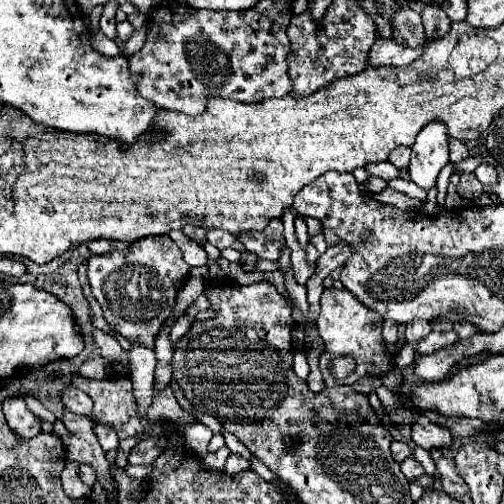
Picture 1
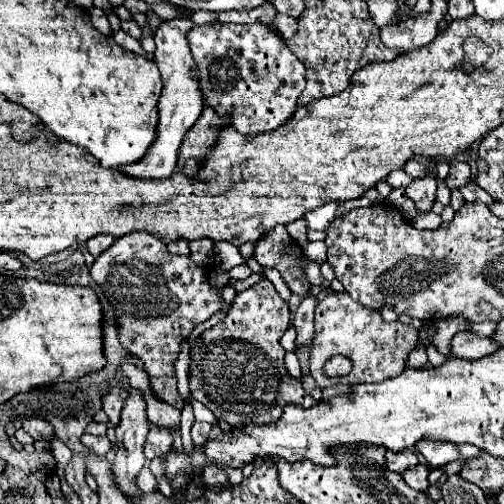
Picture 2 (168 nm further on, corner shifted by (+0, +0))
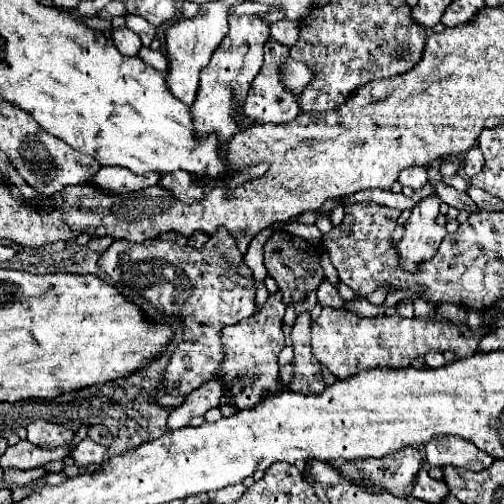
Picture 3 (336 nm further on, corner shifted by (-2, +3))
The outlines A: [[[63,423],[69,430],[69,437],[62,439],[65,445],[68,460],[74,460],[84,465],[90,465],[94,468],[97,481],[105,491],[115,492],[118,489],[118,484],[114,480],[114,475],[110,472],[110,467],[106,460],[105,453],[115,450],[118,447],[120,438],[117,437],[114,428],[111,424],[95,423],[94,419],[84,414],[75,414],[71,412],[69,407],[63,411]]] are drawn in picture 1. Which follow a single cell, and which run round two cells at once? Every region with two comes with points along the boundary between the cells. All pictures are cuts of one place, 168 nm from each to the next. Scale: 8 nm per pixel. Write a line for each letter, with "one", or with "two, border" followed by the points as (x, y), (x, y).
A: two, border (96, 423), (93, 430), (104, 453)

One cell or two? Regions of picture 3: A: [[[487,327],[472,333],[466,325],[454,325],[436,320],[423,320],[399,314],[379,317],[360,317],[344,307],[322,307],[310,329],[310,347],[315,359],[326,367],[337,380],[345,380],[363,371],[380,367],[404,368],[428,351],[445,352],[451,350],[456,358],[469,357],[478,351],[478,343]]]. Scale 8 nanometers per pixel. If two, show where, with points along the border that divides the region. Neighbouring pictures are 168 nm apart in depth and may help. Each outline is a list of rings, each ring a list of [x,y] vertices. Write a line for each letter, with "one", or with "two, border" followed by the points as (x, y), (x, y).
A: one

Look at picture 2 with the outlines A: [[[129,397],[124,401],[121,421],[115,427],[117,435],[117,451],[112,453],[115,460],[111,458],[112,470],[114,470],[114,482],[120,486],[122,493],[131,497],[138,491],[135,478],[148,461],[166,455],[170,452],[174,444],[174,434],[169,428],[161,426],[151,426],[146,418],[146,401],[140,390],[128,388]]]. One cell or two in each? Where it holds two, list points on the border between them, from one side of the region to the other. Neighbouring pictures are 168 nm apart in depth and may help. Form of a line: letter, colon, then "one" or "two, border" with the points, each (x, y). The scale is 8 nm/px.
A: two, border (152, 426), (148, 430), (143, 443), (143, 454), (147, 461)

